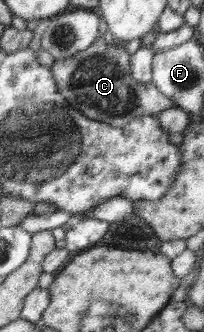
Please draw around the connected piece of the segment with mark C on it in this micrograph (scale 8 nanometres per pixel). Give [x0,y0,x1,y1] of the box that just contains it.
[50,37,179,127]

